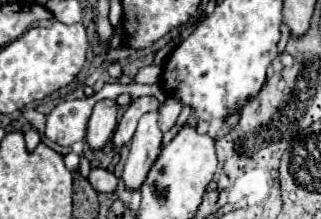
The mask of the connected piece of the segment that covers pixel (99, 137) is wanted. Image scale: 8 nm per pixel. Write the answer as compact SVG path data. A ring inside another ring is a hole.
M101 100L95 104L87 124L87 142L93 150L101 150L113 136L117 126L117 104L115 100Z

